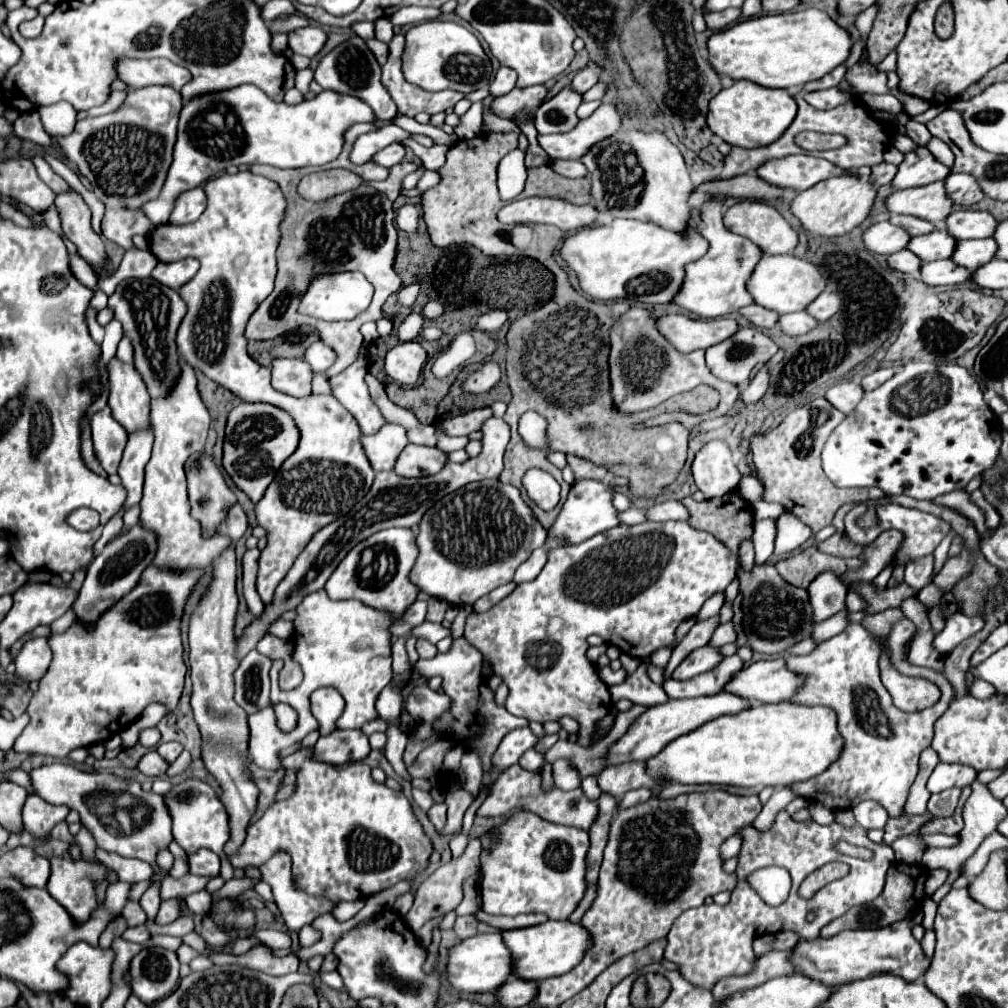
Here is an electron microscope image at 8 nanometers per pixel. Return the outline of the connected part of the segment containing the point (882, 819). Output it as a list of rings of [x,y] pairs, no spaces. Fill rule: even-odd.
[[[871,799],[855,805],[853,813],[855,813],[857,823],[865,829],[883,829],[889,819],[887,811],[883,811],[883,807],[879,807],[879,803],[875,803]]]

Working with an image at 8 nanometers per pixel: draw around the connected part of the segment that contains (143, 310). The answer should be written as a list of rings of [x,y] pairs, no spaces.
[[[147,277],[147,279],[121,281],[115,293],[109,297],[109,307],[115,309],[115,319],[105,325],[105,339],[101,343],[101,355],[105,363],[109,363],[109,359],[115,355],[117,343],[121,341],[125,331],[125,335],[133,341],[133,347],[135,347],[135,369],[141,373],[151,397],[167,395],[167,391],[171,391],[179,375],[179,355],[175,345],[175,333],[179,329],[181,319],[187,313],[183,299],[175,289],[165,287],[159,281]]]

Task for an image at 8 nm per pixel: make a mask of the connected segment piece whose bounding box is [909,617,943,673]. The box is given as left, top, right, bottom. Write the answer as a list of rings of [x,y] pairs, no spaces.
[[[923,617],[921,625],[917,625],[921,631],[915,637],[911,651],[909,651],[909,663],[921,663],[923,667],[931,667],[933,671],[943,673],[943,657],[931,647],[931,641],[935,637],[929,619]]]

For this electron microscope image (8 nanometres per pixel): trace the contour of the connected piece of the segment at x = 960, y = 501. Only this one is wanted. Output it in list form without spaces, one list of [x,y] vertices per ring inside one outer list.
[[[961,489],[951,491],[951,493],[941,495],[939,499],[935,499],[935,503],[945,505],[945,507],[951,507],[951,509],[955,509],[955,511],[963,513],[965,517],[969,517],[969,519],[973,521],[973,525],[975,525],[975,529],[977,529],[979,533],[983,533],[983,531],[987,529],[987,527],[985,527],[985,517],[983,517],[981,509],[979,509],[979,507],[975,507],[975,505],[971,503],[971,499],[969,499],[969,495],[967,495],[965,491],[961,491]]]

